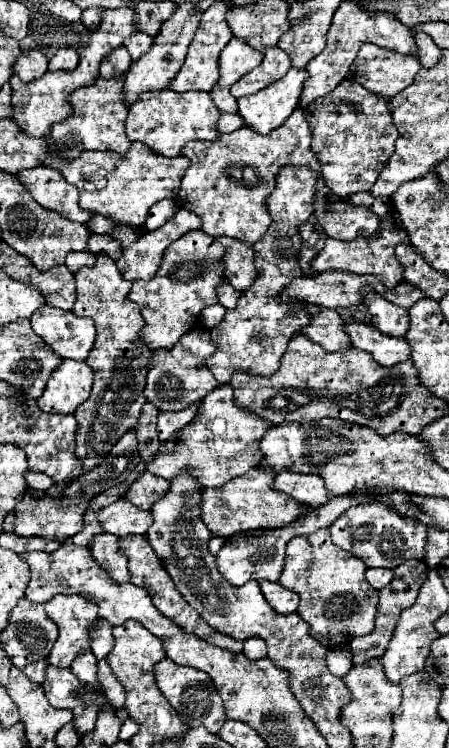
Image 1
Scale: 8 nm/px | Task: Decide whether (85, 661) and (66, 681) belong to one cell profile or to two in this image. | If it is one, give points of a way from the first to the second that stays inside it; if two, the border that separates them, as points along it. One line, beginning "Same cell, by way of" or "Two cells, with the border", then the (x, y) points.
Two cells, with the border (70, 669), (79, 678), (79, 681), (86, 683), (89, 687), (95, 689), (95, 691), (104, 694)

